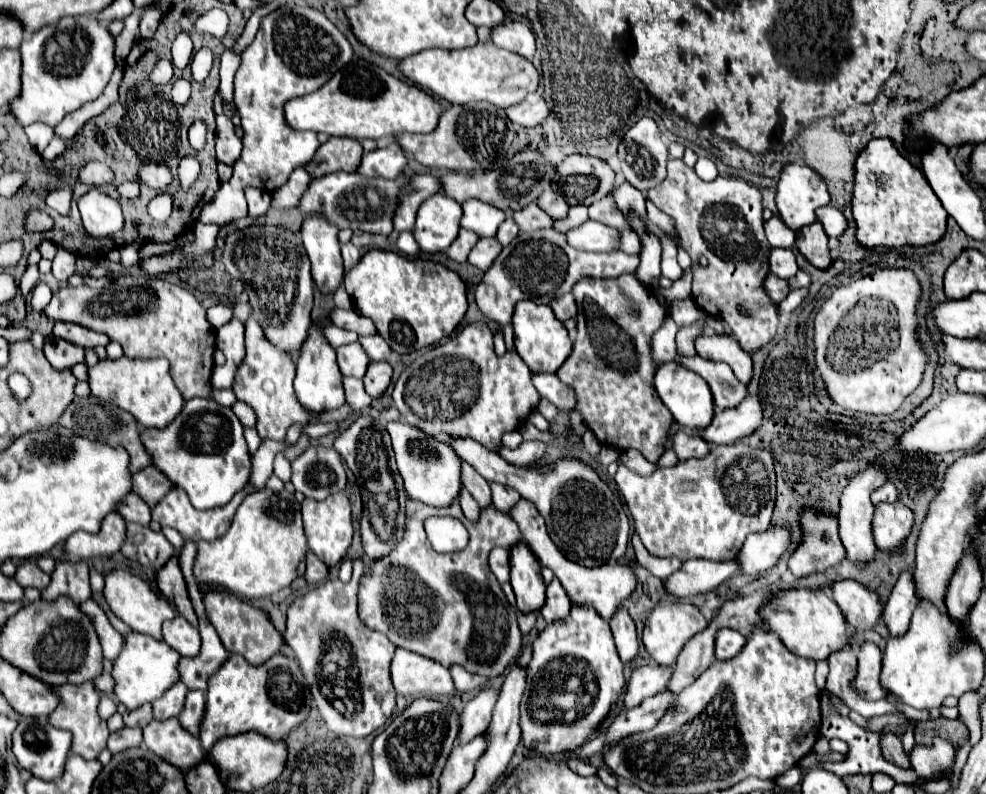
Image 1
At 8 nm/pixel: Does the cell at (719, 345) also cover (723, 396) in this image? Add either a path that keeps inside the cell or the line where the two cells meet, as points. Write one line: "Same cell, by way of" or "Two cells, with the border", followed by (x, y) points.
Two cells, with the border (697, 353), (702, 358), (712, 359), (716, 362), (725, 362), (725, 365), (730, 366), (732, 369), (734, 376), (741, 383), (747, 385)

